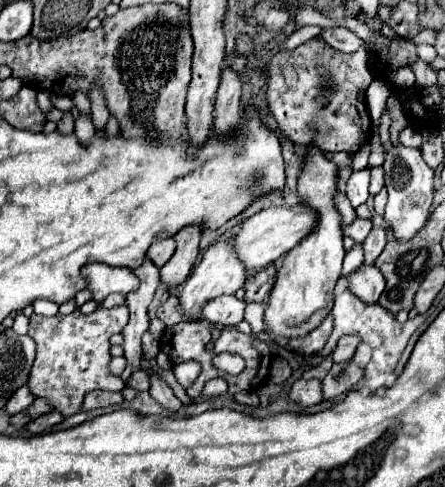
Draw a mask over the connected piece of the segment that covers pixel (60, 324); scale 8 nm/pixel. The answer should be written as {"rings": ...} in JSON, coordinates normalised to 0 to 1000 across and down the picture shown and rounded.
{"rings":[[[220,628],[207,645],[184,645],[175,632],[153,645],[126,645],[117,653],[72,645],[63,690],[81,702],[81,739],[63,776],[67,805],[94,813],[108,830],[130,842],[144,858],[171,850],[184,838],[184,821],[207,801],[274,801],[283,789],[270,772],[243,760],[247,731],[247,690],[279,678],[288,661],[288,628],[234,632]]]}

